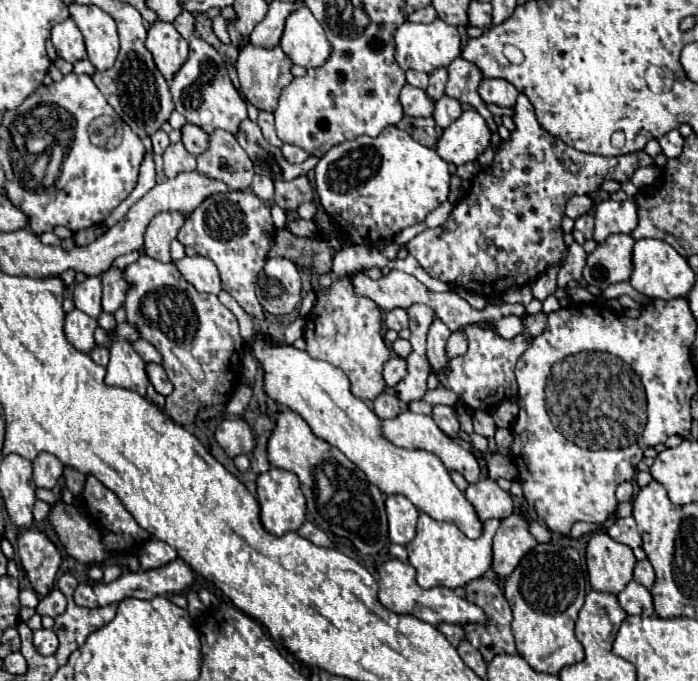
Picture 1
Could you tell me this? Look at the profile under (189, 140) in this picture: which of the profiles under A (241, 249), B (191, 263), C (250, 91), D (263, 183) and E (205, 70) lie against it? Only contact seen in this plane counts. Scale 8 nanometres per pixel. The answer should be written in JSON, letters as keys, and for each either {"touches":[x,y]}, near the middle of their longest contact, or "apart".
{"A":"apart","B":"apart","C":"apart","D":"apart","E":{"touches":[198,127]}}

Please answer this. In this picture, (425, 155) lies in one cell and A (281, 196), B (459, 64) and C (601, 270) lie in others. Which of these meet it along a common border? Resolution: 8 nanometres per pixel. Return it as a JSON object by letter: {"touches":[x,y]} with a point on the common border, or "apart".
{"A":{"touches":[315,191]},"B":"apart","C":"apart"}

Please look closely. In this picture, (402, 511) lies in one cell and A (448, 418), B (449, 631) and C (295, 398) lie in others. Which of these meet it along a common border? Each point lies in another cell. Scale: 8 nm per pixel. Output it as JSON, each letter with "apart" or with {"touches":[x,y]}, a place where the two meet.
{"A":"apart","B":"apart","C":{"touches":[406,498]}}

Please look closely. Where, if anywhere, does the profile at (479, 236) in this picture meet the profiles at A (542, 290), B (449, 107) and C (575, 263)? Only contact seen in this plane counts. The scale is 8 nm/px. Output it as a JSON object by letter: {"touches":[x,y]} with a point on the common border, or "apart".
{"A":{"touches":[546,271]},"B":"apart","C":{"touches":[565,256]}}

